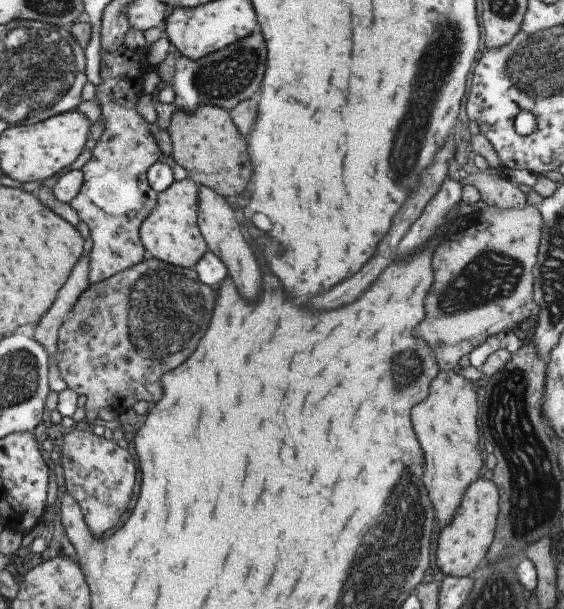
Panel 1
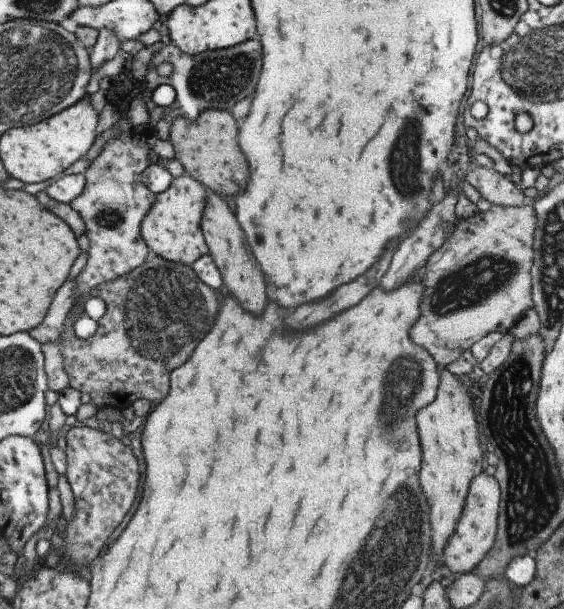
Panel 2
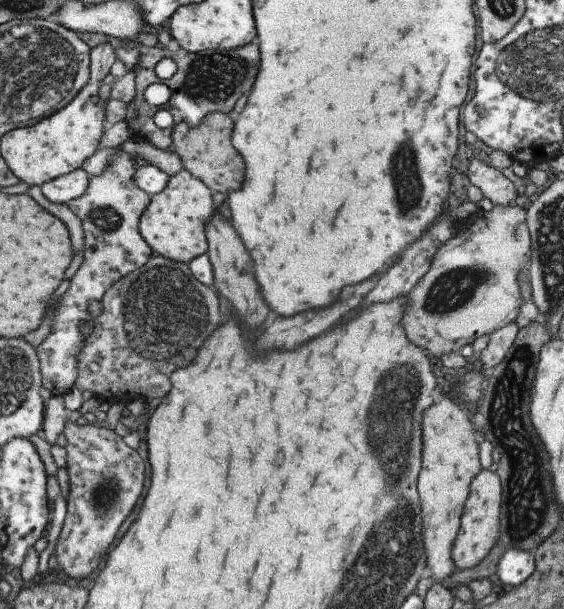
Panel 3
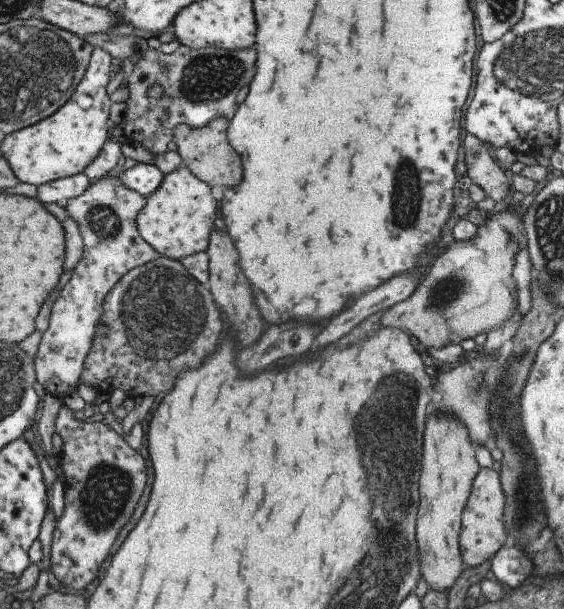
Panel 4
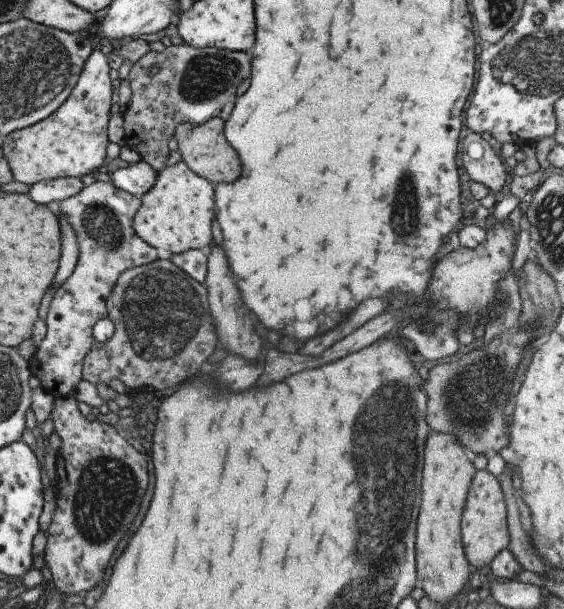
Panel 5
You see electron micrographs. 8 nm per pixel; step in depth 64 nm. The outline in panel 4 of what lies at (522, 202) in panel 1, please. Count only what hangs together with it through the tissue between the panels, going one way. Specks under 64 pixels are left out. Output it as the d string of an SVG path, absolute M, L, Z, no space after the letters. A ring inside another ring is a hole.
M465 135L466 173L473 185L479 186L493 202L501 202L509 192L509 180L505 170L497 164L491 150L485 149L476 136Z

